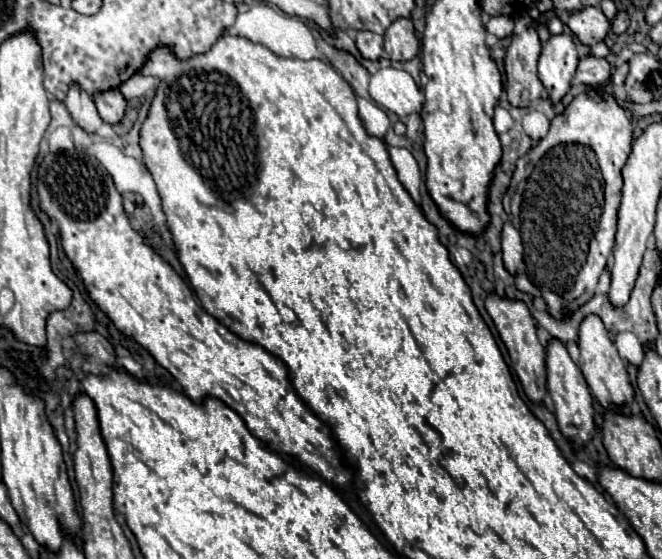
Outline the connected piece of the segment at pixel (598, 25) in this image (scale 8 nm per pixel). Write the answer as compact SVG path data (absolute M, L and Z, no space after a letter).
M586 7L566 17L566 25L584 45L594 45L610 31L610 21L604 17L600 7Z

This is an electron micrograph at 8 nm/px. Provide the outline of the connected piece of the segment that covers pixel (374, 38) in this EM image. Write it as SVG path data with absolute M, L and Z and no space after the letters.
M358 31L356 47L358 47L360 55L364 59L370 59L370 61L378 61L384 55L384 39L382 39L382 35L372 33L372 31Z

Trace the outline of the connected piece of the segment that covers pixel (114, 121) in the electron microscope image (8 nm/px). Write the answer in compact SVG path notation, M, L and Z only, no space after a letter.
M110 89L96 95L94 103L100 117L110 125L118 125L126 113L126 97L118 89Z

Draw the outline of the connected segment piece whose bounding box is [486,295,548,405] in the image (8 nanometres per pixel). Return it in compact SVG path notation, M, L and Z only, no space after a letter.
M488 295L486 311L492 317L492 321L498 329L498 335L500 335L500 339L504 341L504 345L508 349L512 369L514 369L526 397L536 405L544 403L544 397L548 393L546 391L546 361L544 361L546 353L544 353L542 345L538 343L536 325L534 325L534 319L532 319L528 307L522 301L510 301L510 299L500 299L498 295Z

